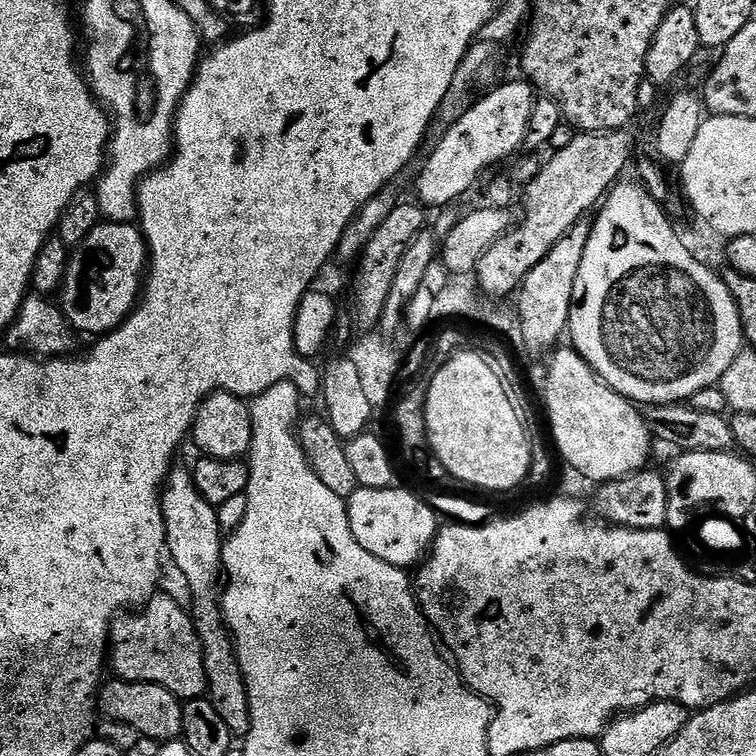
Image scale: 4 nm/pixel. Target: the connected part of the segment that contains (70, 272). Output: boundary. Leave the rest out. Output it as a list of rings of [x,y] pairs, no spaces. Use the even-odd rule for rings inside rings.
[[[101,222],[94,230],[90,230],[81,244],[75,245],[74,251],[69,255],[66,274],[58,293],[59,307],[77,333],[89,332],[92,338],[99,338],[113,332],[119,324],[123,324],[127,316],[132,315],[132,309],[141,299],[142,281],[145,279],[147,266],[148,245],[144,243],[144,234],[135,223]]]

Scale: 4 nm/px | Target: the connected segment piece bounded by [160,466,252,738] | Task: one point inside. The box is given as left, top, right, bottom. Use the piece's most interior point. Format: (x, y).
(195, 544)

